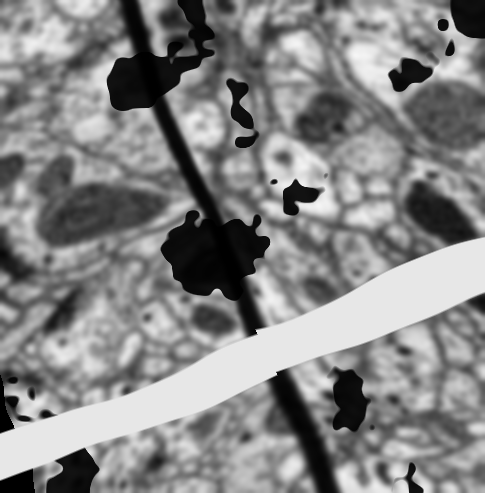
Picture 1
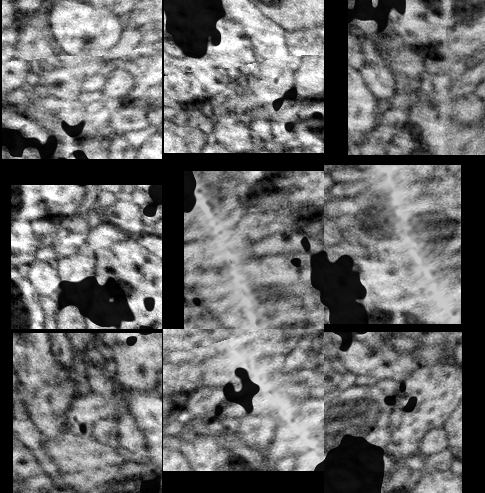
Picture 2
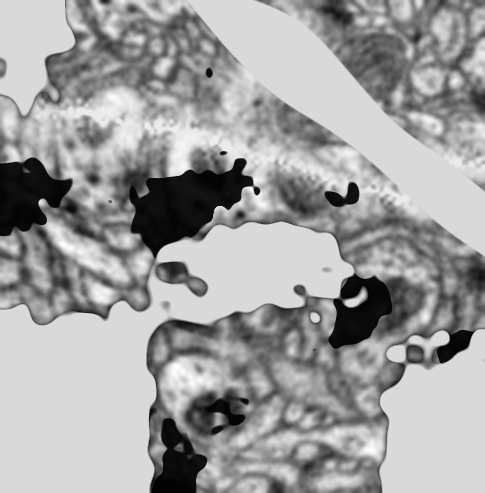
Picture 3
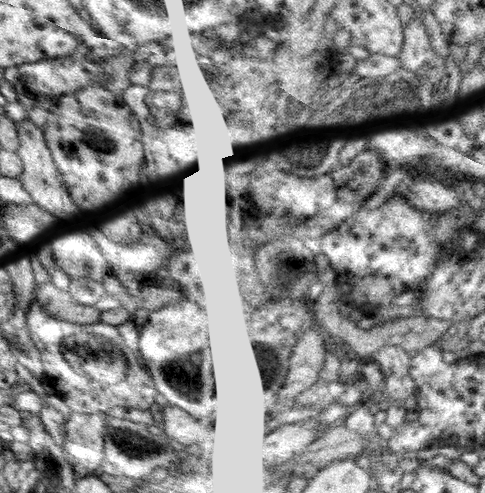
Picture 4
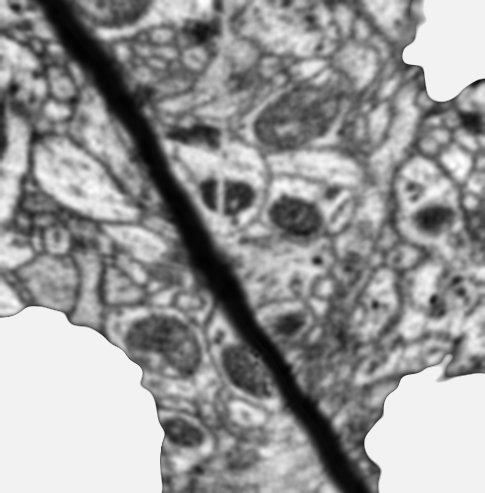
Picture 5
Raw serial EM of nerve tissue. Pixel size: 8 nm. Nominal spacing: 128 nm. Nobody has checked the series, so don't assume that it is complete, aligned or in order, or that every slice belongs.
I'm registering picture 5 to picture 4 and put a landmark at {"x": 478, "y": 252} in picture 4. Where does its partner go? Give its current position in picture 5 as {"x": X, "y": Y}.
{"x": 476, "y": 305}

